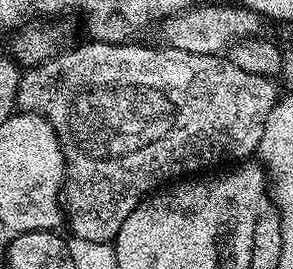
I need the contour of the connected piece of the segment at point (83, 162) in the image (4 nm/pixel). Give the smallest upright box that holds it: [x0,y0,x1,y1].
[17,43,277,243]

